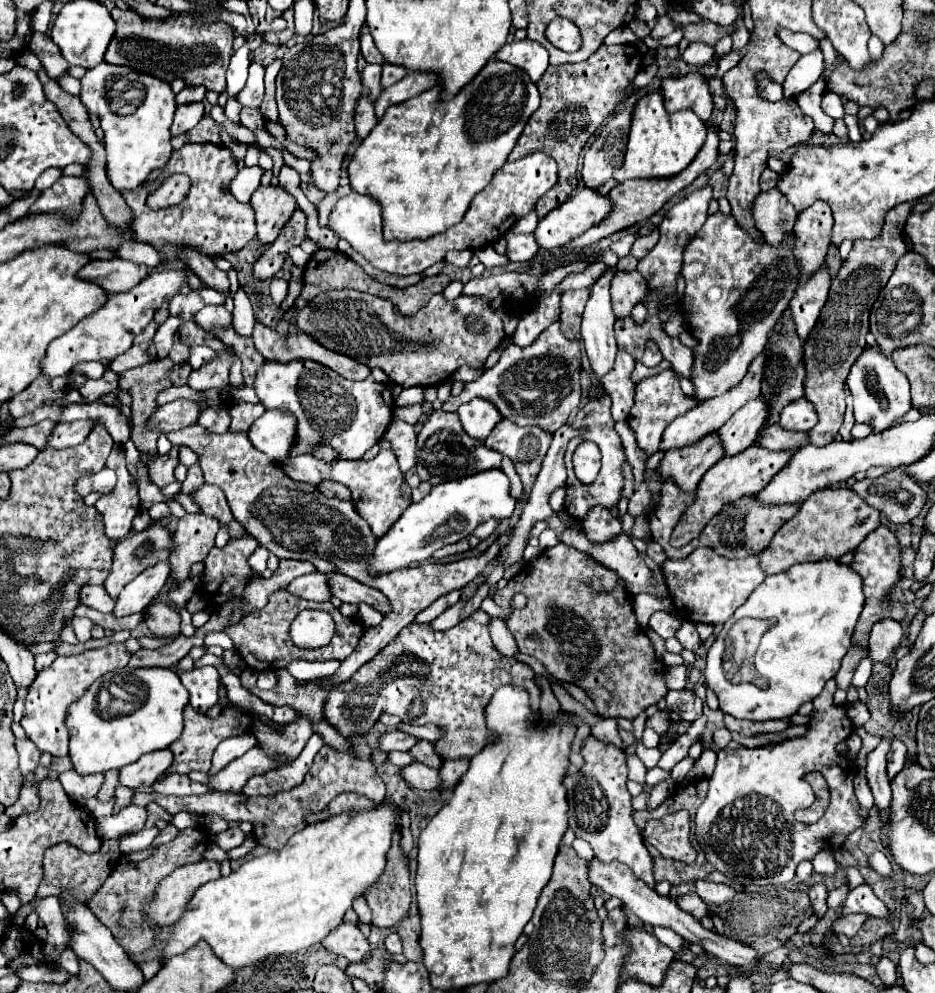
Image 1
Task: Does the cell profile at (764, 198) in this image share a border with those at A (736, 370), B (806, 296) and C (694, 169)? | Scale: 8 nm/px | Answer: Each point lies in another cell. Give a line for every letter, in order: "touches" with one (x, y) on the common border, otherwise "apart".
A: touches (771, 242)
B: apart
C: apart

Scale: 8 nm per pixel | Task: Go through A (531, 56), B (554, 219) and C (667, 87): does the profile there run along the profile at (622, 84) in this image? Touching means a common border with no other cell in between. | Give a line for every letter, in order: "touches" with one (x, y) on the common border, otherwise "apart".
A: touches (543, 72)
B: touches (557, 206)
C: apart

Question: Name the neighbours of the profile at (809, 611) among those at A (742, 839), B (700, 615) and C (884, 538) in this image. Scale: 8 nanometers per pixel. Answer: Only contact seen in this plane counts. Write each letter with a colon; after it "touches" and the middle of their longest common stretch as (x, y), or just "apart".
A: touches (822, 689)
B: touches (748, 596)
C: touches (864, 599)

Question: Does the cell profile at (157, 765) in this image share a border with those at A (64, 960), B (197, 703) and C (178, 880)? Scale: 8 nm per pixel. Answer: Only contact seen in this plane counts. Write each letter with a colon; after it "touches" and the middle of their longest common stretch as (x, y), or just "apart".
A: apart
B: apart
C: apart

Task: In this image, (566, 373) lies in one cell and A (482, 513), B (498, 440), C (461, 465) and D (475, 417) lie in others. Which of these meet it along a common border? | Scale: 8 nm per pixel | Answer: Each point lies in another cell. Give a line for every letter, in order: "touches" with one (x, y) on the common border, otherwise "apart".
A: apart
B: touches (528, 425)
C: touches (448, 411)
D: touches (483, 398)

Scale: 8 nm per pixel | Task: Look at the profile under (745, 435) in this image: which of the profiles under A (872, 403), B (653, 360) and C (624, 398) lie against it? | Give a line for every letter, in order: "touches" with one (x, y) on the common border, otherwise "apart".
A: apart
B: apart
C: apart

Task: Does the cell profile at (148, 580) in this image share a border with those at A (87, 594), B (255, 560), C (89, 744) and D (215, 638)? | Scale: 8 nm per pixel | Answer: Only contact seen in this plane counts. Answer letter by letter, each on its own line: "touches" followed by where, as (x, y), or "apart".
A: touches (114, 606)
B: apart
C: apart
D: apart

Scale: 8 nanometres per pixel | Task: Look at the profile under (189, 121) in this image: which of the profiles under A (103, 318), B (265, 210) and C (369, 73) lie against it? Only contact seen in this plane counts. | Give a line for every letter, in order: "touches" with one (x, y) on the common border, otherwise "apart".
A: apart
B: apart
C: apart

